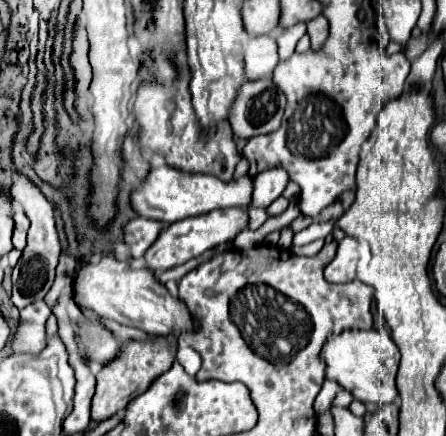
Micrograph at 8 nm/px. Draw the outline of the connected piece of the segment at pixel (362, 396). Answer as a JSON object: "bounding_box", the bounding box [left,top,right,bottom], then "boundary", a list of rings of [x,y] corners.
{"bounding_box":[320,330,400,404],"boundary":[[[342,330],[328,336],[320,352],[326,364],[326,378],[338,382],[356,400],[364,404],[388,404],[398,396],[396,390],[396,370],[400,362],[398,346],[392,342],[388,332],[382,330]]]}

